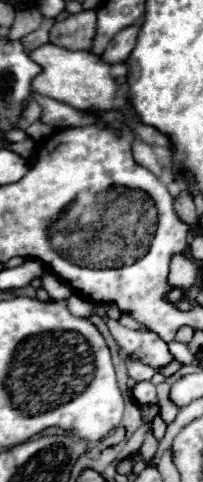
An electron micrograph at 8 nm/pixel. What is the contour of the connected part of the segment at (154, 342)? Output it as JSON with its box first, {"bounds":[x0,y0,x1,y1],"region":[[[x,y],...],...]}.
{"bounds":[99,306,175,370],"region":[[[99,306],[99,314],[105,316],[113,338],[117,340],[117,344],[121,348],[123,358],[139,360],[143,364],[153,366],[155,370],[167,366],[175,360],[173,354],[169,352],[167,342],[161,340],[153,330],[129,330],[125,326],[121,326],[117,320],[107,318],[107,314],[101,306]]]}

